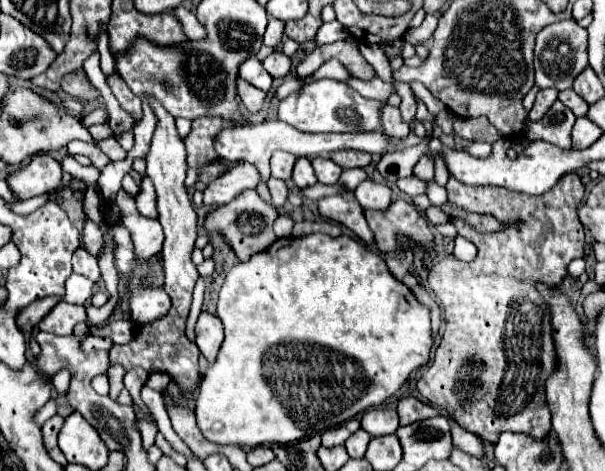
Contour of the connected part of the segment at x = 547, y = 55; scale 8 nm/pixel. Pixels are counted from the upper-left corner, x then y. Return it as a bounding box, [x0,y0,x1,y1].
[535,19,589,91]

